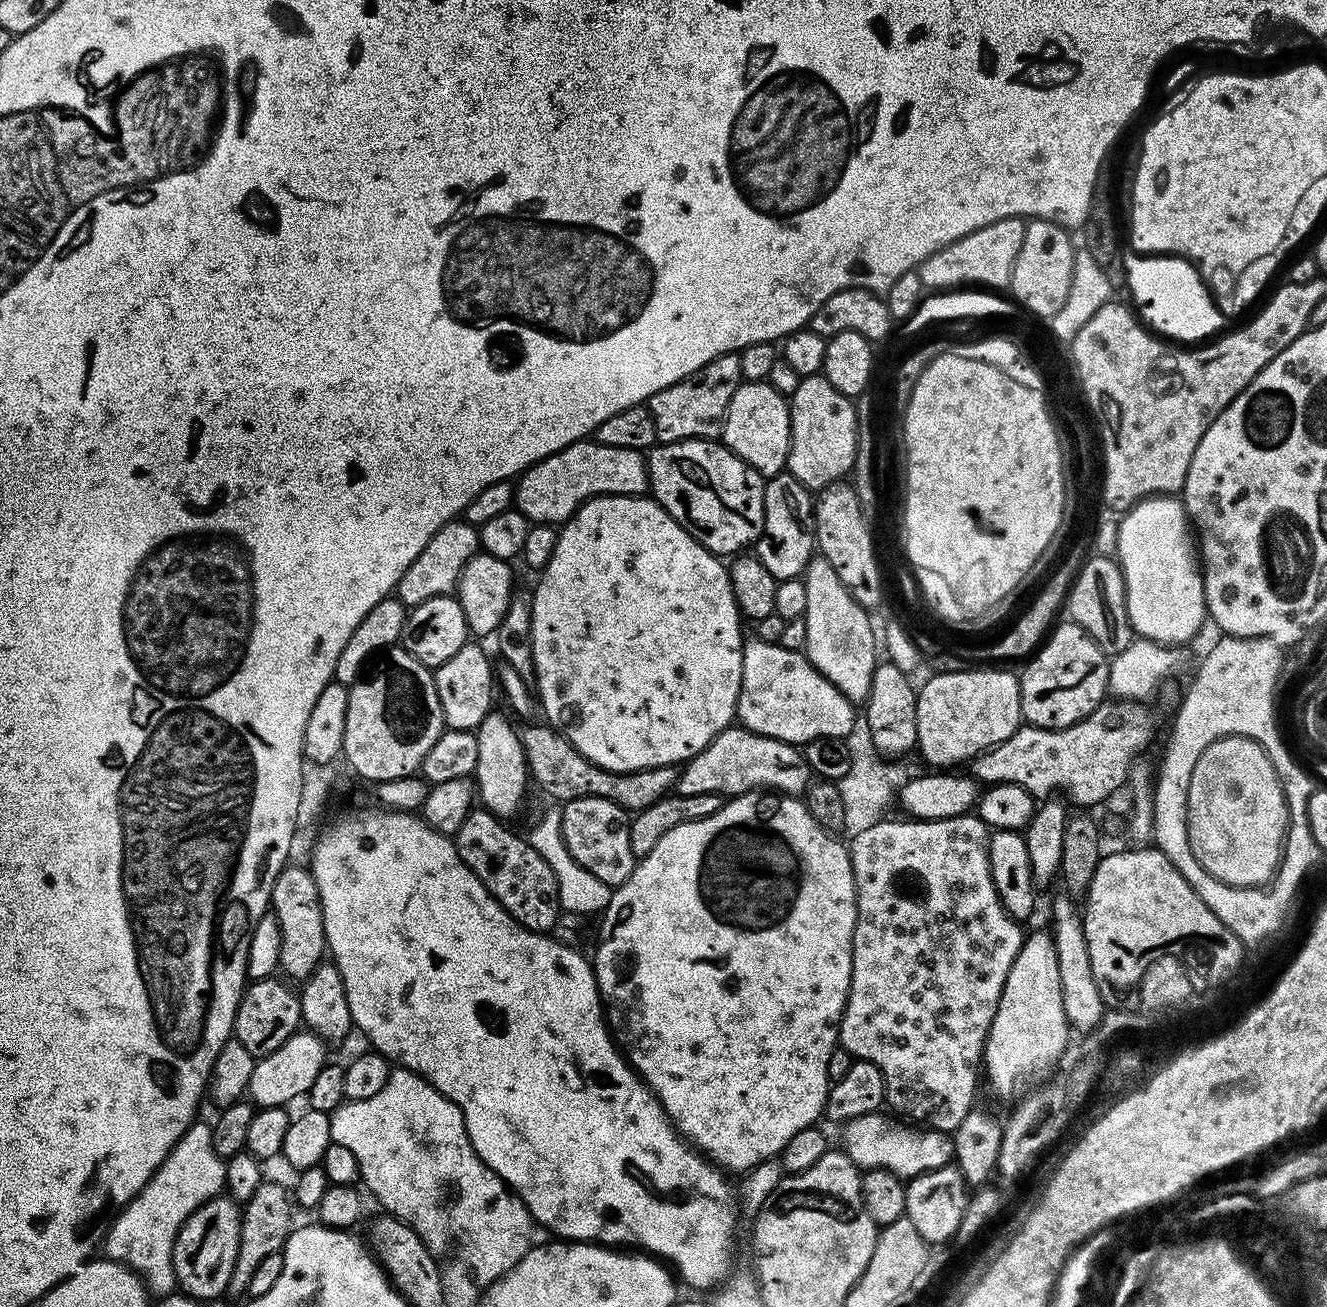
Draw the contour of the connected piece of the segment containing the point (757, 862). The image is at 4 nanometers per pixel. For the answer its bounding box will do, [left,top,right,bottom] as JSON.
[594,790,856,1174]

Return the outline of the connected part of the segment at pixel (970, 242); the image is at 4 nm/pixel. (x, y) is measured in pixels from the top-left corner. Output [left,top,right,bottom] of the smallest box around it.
[919,216,1025,284]

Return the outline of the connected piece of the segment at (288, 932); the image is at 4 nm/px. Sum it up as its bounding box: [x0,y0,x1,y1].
[271,862,328,982]

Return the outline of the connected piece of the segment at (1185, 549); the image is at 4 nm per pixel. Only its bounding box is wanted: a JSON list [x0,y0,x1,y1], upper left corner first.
[1115,494,1206,644]

